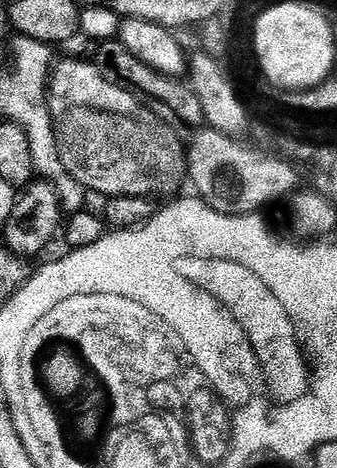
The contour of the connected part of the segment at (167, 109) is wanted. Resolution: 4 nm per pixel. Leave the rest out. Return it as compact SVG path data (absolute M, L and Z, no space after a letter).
M106 41L101 44L96 58L98 72L112 85L132 93L136 101L140 101L156 118L164 121L177 135L183 137L193 136L194 132L199 130L206 123L204 109L200 109L200 97L196 97L193 86L186 87L177 78L161 75L154 71L148 65L144 65L121 41Z

